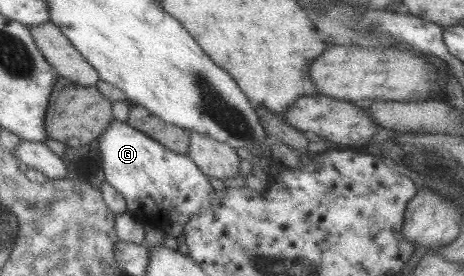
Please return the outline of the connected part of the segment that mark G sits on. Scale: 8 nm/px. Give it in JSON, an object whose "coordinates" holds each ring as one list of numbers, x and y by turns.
{"coordinates":[[113,118,96,139,99,156,101,156,103,180,118,193,121,193,126,202,126,210,141,224,148,224,161,230,169,226,171,222,183,224,192,216,198,215,200,210,203,210,212,199,215,190,209,185,206,174,201,172,187,155,177,154,165,148,150,136,129,126,127,123]]}

